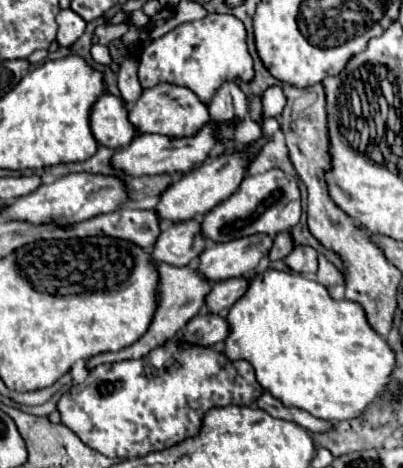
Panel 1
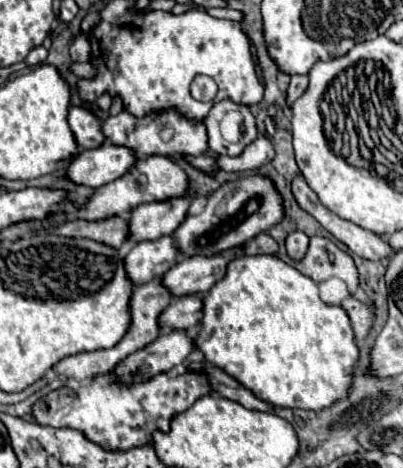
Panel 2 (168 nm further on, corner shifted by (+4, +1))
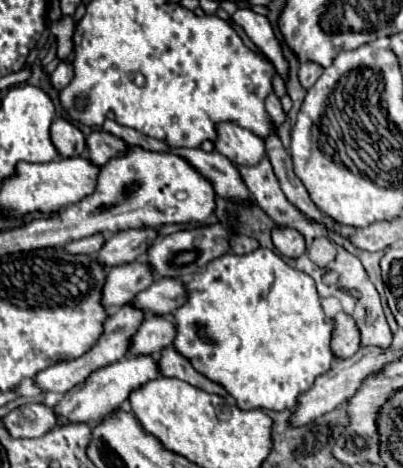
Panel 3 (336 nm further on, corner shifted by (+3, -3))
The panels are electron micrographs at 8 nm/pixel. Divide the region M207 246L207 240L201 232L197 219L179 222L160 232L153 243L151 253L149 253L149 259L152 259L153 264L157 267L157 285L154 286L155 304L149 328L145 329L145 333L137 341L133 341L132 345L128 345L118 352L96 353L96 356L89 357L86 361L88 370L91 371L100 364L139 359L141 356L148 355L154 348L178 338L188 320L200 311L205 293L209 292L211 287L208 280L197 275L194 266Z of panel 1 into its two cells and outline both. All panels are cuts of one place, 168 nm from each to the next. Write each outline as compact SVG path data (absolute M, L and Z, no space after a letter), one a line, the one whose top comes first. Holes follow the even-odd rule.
M187 220L160 232L149 259L156 266L161 263L176 268L194 266L207 246L199 220Z
M165 263L157 264L157 285L154 286L155 304L153 318L149 321L149 328L145 333L133 341L132 345L118 350L118 352L96 353L86 361L86 368L93 370L105 363L116 363L124 360L139 359L148 355L154 348L163 346L169 340L178 338L186 327L188 320L196 316L202 307L205 293L209 292L211 283L197 275L195 266L176 268Z

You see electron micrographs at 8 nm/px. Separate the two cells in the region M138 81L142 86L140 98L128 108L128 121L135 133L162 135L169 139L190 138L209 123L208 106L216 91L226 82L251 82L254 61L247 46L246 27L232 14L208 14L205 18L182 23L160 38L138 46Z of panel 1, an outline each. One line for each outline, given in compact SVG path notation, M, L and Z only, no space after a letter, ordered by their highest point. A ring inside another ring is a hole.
M228 13L208 14L200 20L182 23L138 49L137 75L142 89L160 83L178 85L194 92L207 107L222 84L231 81L248 83L255 75L246 27Z
M160 83L155 87L143 89L140 98L128 108L128 121L135 133L162 135L169 139L190 138L209 123L208 107L188 88Z

